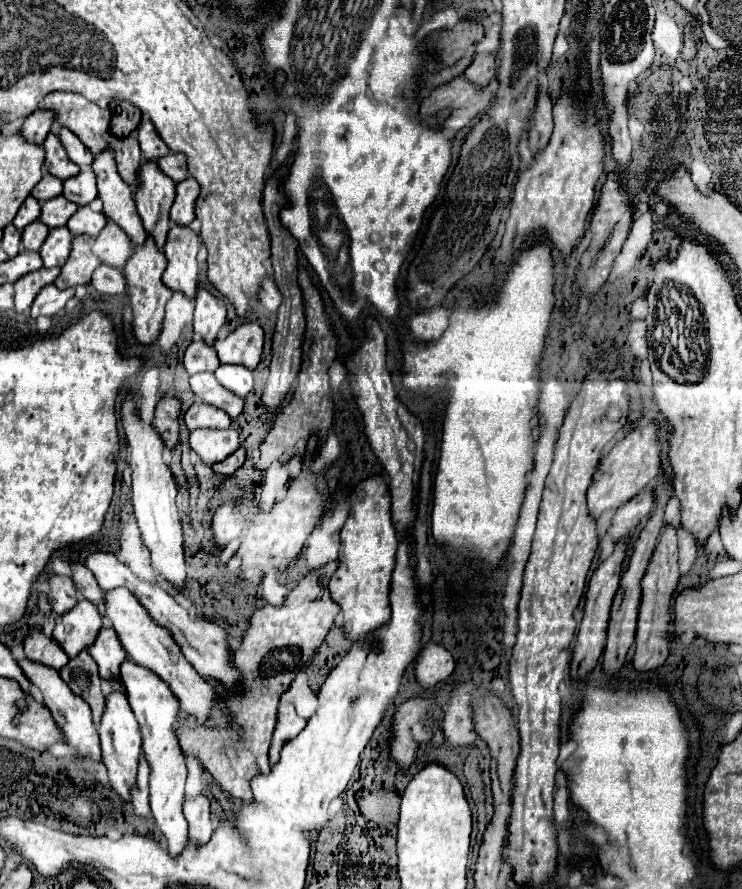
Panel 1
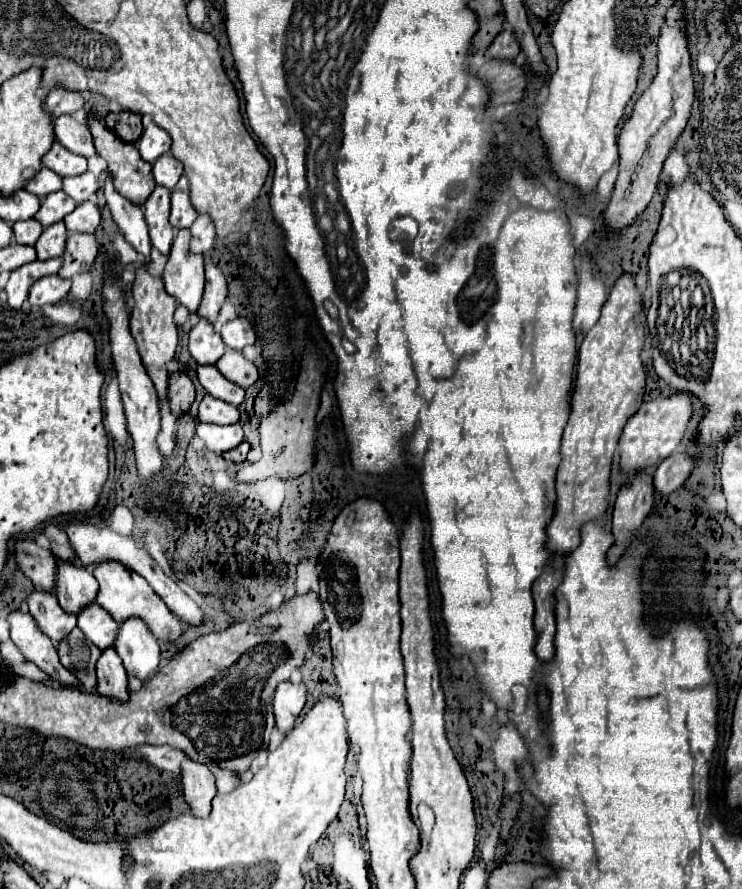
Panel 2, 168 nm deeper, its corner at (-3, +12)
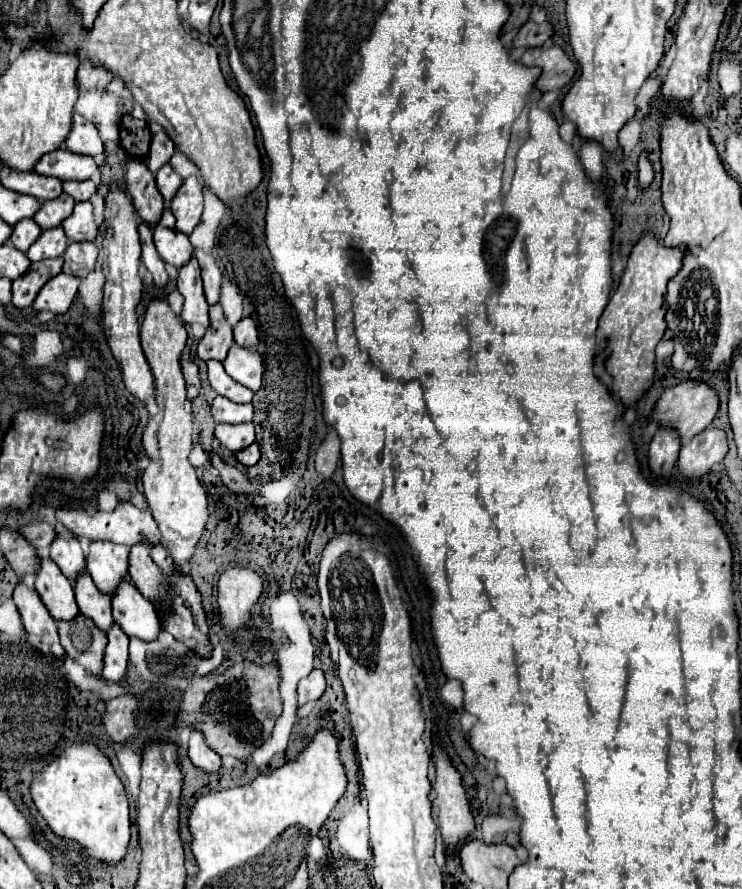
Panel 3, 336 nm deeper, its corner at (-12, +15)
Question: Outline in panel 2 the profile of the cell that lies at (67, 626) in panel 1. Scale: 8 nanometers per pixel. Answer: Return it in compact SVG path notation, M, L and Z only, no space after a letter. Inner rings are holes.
M58 562L58 582L56 582L56 598L64 612L78 614L86 608L86 604L96 602L98 584L96 578L86 572L84 566L74 566L66 562Z

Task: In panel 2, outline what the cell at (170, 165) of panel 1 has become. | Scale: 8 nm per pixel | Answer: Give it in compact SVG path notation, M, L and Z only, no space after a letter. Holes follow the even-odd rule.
M170 152L160 156L154 166L152 166L152 172L154 172L154 178L156 178L156 184L160 186L166 186L168 190L172 190L176 186L176 182L180 180L182 176L182 164L180 160L176 160Z

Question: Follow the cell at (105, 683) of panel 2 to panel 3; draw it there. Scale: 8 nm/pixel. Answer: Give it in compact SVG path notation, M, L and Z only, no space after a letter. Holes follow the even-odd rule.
M115 623L107 629L107 647L105 647L105 657L103 657L103 671L101 677L107 681L121 681L127 673L127 663L129 663L129 637L121 633L121 627Z

